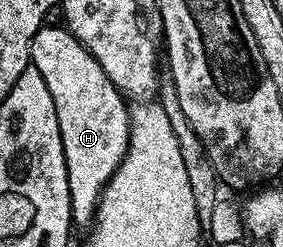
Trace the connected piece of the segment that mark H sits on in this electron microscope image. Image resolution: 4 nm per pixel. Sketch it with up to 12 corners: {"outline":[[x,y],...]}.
{"outline":[[64,26],[32,38],[83,230],[126,157],[127,101]]}

